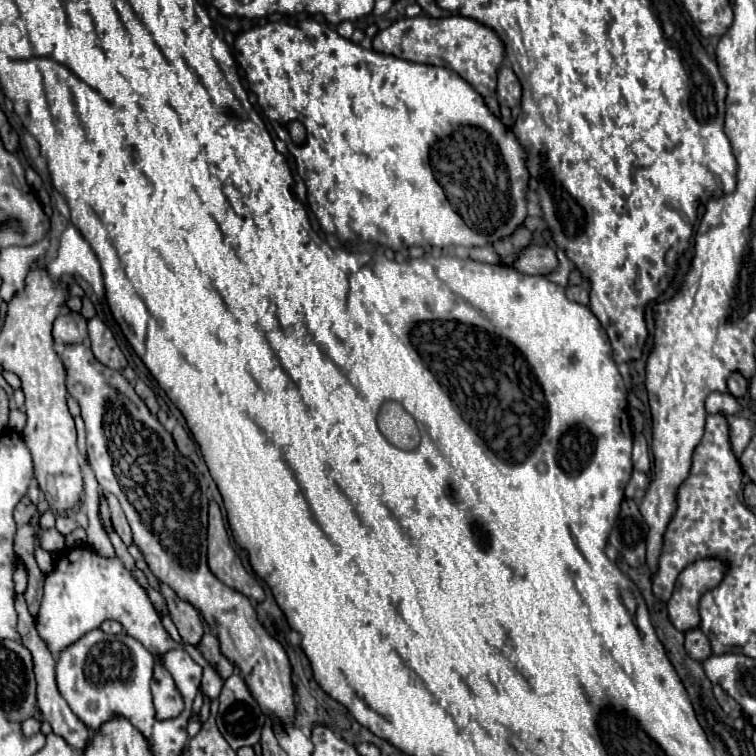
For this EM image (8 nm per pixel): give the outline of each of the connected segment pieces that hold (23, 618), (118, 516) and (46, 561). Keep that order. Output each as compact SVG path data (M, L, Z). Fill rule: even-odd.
M17 596L17 612L19 612L19 634L23 638L23 644L31 650L33 654L33 662L35 662L35 678L37 678L37 704L39 704L39 710L43 714L43 718L53 726L53 732L57 736L61 736L69 746L77 748L77 750L85 750L89 740L91 740L91 732L89 728L73 714L73 710L69 708L69 704L63 700L63 696L59 694L57 690L57 684L55 684L55 658L51 656L51 652L47 650L45 642L39 638L37 630L35 630L35 622L27 610L27 604L23 600L23 596Z
M107 494L107 502L109 502L111 522L113 522L115 532L117 532L117 534L121 536L121 540L129 546L129 544L133 542L133 538L131 538L131 528L129 528L127 520L125 520L125 514L123 514L123 510L121 510L121 506L119 506L119 502L117 502L117 498L115 498L113 494Z
M37 536L37 550L35 550L35 558L37 558L37 564L39 564L39 568L41 568L41 572L47 576L49 572L53 572L53 558L51 558L51 554L49 552L45 552L45 550L41 550L41 546L39 546L39 536Z

